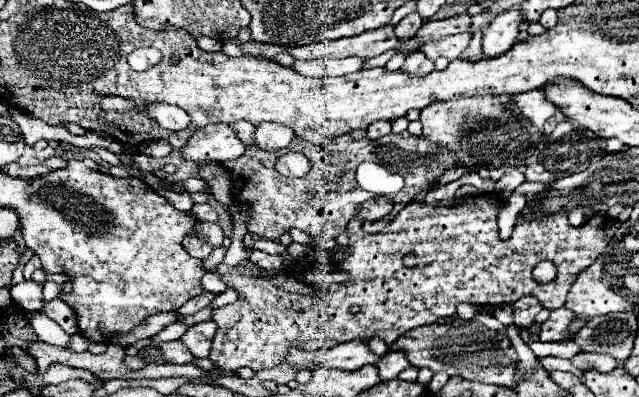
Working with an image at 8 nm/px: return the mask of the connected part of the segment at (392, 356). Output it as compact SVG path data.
M388 351L382 361L378 363L378 375L380 375L380 381L384 379L392 379L396 377L400 371L404 371L408 367L408 359L406 359L406 353L402 351Z

